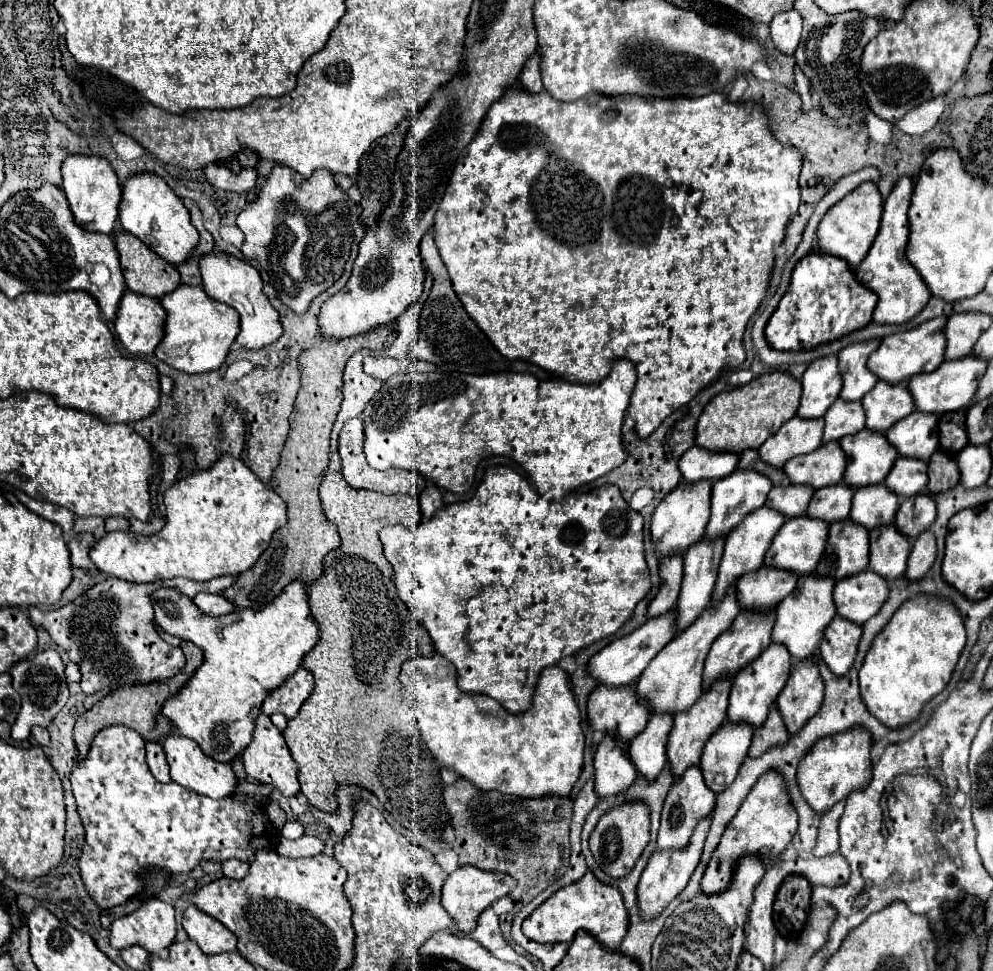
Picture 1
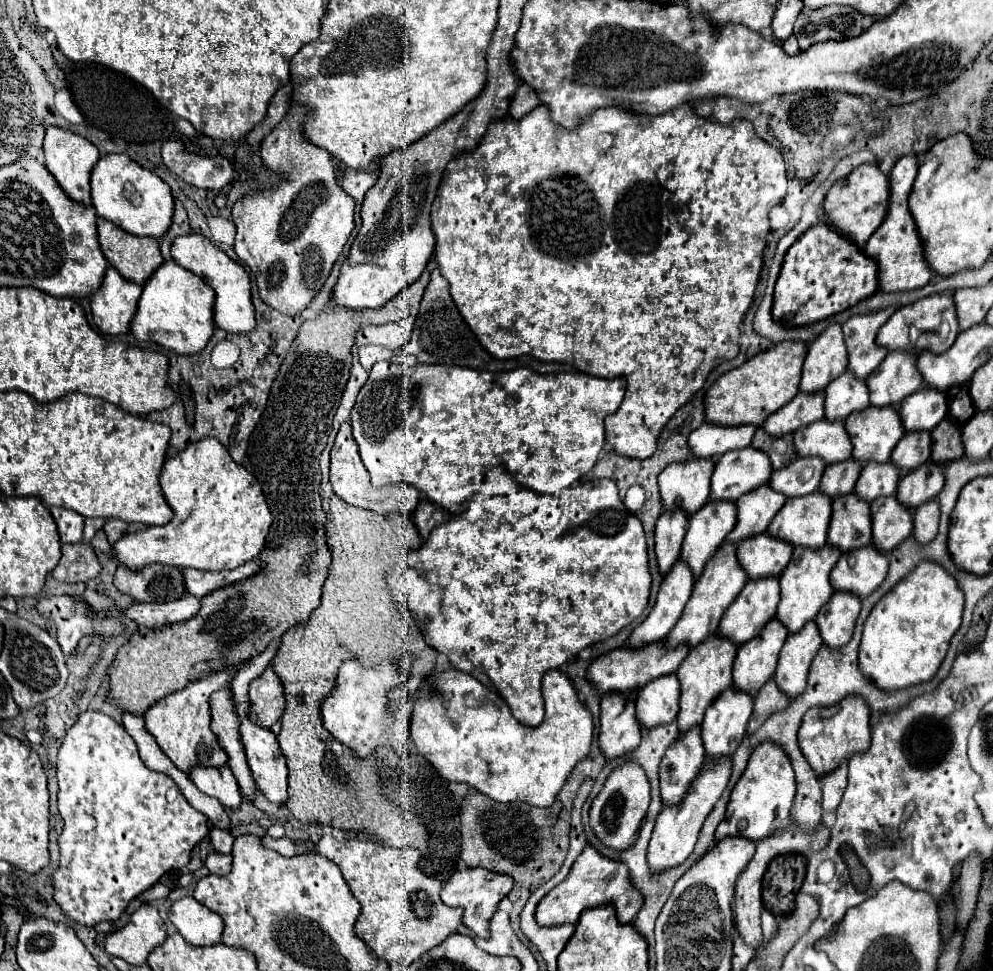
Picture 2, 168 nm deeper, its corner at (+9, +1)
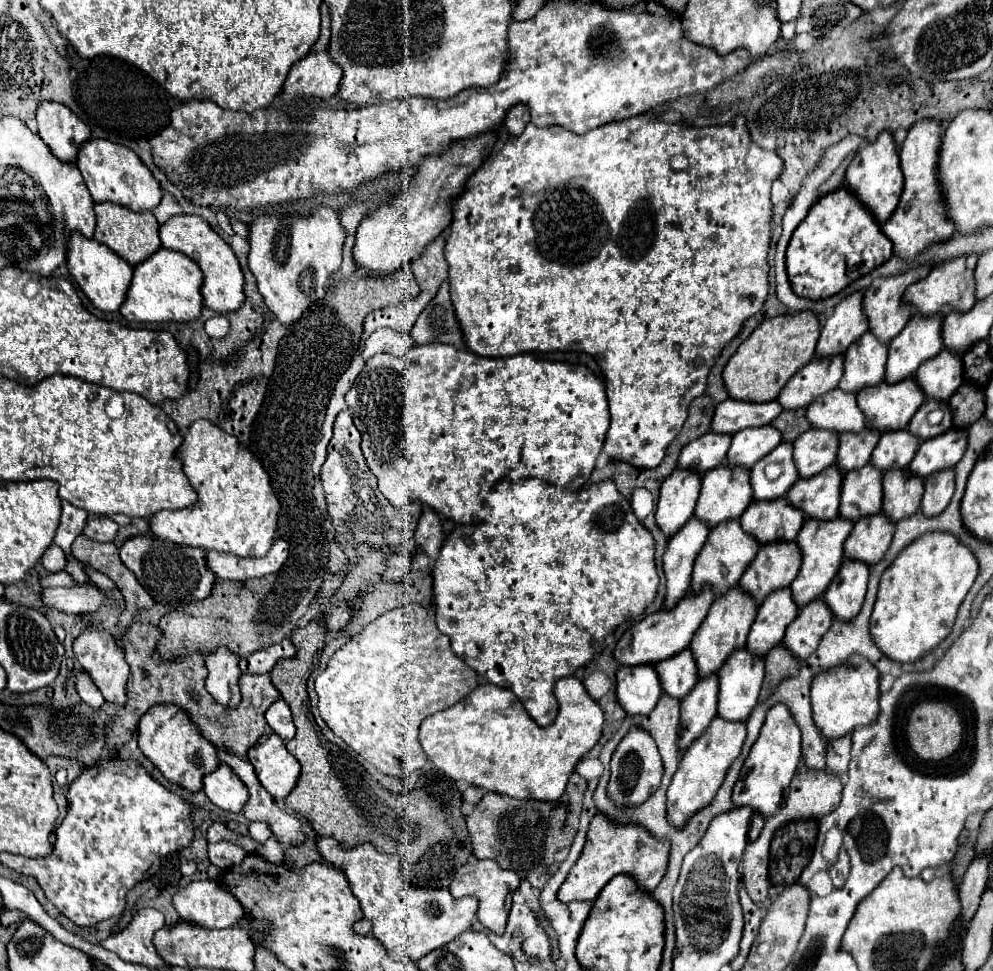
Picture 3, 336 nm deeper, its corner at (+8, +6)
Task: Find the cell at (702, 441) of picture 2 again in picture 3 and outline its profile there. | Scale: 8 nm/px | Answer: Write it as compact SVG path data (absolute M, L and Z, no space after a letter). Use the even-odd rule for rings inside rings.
M726 398L718 404L714 418L712 418L712 430L722 434L736 434L750 426L764 426L770 424L782 408L778 408L778 402L772 400L770 404L752 404L744 400Z

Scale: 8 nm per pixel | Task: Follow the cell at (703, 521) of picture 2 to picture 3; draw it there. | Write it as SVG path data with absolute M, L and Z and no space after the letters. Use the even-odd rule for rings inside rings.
M722 462L702 478L702 490L694 514L714 528L724 520L740 518L752 498L754 490L750 488L750 472L742 472L742 468L730 472L726 462Z

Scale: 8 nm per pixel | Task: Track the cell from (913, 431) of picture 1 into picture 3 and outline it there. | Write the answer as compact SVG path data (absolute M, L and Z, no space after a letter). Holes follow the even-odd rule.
M944 348L934 356L934 360L926 360L922 368L916 372L916 380L924 390L926 398L948 400L962 380L962 356L954 356L954 352L946 352Z

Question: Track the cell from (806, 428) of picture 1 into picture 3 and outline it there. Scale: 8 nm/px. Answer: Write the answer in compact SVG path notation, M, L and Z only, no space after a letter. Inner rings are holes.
M834 356L834 360L812 358L786 382L778 396L778 402L784 408L810 406L818 396L836 388L840 378L842 378L842 356Z

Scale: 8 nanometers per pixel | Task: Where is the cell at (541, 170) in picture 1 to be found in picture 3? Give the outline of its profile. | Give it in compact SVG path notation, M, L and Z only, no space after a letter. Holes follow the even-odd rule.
M642 114L642 116L634 116L634 118L626 118L622 122L610 122L610 124L604 124L604 126L598 126L594 130L588 130L586 134L578 136L574 132L568 132L560 126L548 126L548 128L536 128L532 122L526 126L524 134L518 136L518 138L510 138L504 148L494 156L494 158L488 158L466 182L466 188L462 192L462 196L452 204L452 210L454 210L454 218L452 218L452 224L450 224L450 230L448 230L448 236L446 236L446 246L444 246L444 258L450 266L450 274L448 274L448 280L450 280L450 294L452 294L452 304L454 304L454 312L456 312L456 318L460 322L460 328L464 332L464 342L468 346L468 350L480 354L480 356L488 356L488 358L498 358L498 356L512 356L512 354L518 354L518 352L554 352L554 350L580 350L580 352L586 352L586 354L592 354L600 366L600 370L604 372L604 380L606 380L606 392L608 392L608 404L610 404L610 428L608 428L608 434L606 434L606 440L604 440L604 452L612 458L612 460L620 460L620 462L626 462L634 468L640 468L640 470L648 470L648 468L656 468L662 458L664 458L664 450L666 446L676 438L676 434L680 432L684 420L686 420L686 412L688 412L688 406L690 402L700 396L704 390L706 390L706 376L710 372L710 368L714 366L716 362L716 356L722 352L722 348L738 334L738 330L742 328L744 320L752 314L758 314L764 306L764 300L768 296L768 272L770 272L770 266L768 266L768 250L770 250L770 222L772 222L772 202L770 202L770 186L772 182L782 174L784 170L784 162L780 156L776 156L774 152L770 150L764 150L760 146L756 146L752 140L750 140L750 134L748 134L748 128L746 128L746 120L744 116L738 116L734 118L730 124L726 126L712 126L712 128L688 128L684 124L666 124L662 122L660 118L654 118L654 116L648 116L648 114ZM674 154L686 154L688 160L690 160L690 168L684 170L684 172L674 172L670 168L670 158Z

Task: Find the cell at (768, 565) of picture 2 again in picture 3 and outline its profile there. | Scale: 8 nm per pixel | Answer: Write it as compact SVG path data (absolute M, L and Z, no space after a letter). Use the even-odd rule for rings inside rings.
M782 498L776 500L774 504L750 502L746 512L740 516L740 524L760 544L776 540L792 542L796 540L804 524L804 516L800 508L790 508L790 504L786 504L786 498Z

